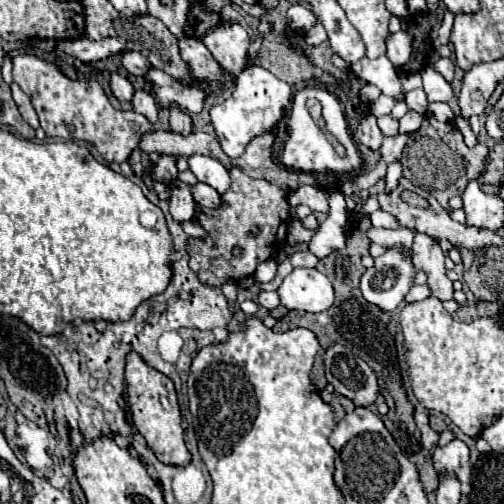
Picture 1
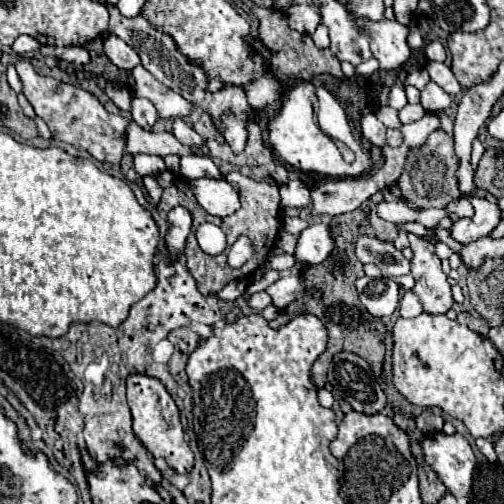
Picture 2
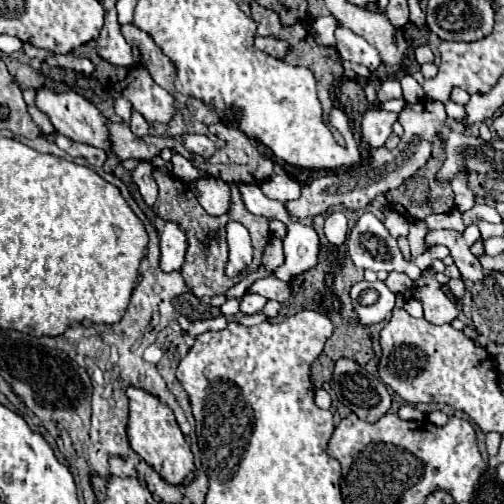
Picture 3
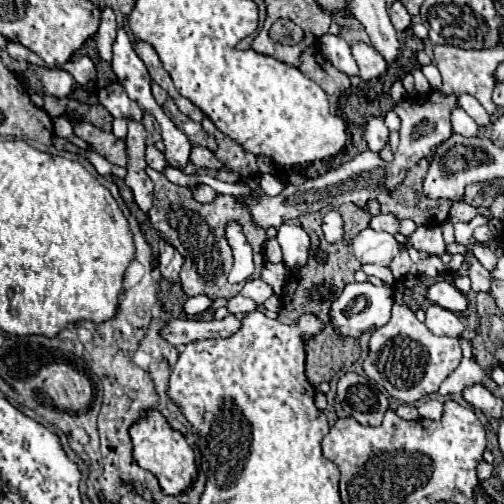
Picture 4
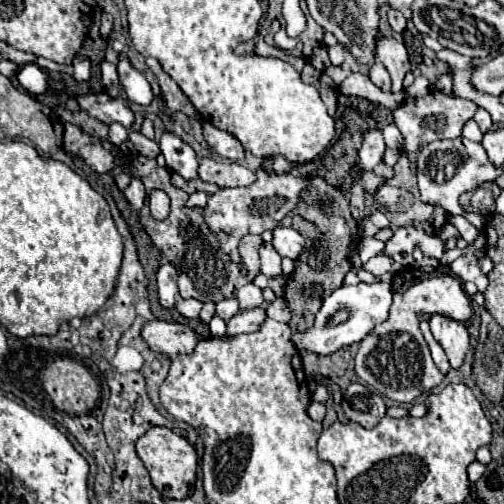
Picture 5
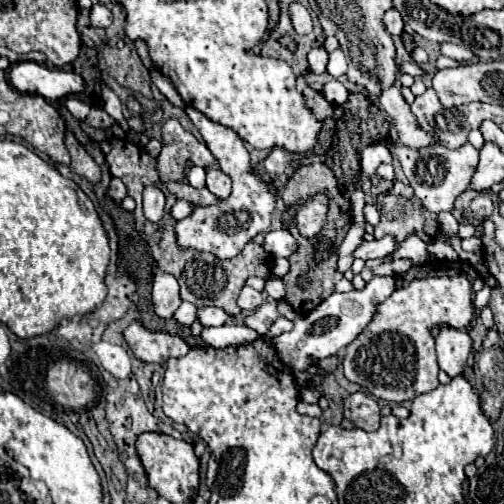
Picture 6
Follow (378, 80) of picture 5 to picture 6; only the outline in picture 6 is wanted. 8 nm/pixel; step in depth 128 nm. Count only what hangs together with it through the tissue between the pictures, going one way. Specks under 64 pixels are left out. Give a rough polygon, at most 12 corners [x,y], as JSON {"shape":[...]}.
{"shape":[[388,88],[380,108],[406,148],[438,144],[418,124],[398,88]]}

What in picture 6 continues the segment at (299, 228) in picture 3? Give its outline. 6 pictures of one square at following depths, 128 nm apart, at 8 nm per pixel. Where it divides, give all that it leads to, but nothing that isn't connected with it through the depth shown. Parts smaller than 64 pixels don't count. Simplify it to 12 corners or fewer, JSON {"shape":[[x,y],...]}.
{"shape":[[272,230],[264,236],[268,256],[288,258],[296,250],[292,234]]}

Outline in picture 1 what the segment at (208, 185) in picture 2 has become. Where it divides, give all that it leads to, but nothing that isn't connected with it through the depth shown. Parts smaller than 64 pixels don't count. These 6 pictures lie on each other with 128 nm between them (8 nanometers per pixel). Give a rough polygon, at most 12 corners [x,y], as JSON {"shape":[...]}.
{"shape":[[198,182],[190,190],[194,202],[220,208],[222,196],[212,186]]}

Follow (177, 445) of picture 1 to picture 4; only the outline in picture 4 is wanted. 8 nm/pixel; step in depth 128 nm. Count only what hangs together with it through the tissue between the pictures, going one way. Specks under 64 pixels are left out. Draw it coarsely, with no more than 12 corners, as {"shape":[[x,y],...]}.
{"shape":[[162,414],[130,428],[134,460],[178,496],[198,474],[194,450]]}

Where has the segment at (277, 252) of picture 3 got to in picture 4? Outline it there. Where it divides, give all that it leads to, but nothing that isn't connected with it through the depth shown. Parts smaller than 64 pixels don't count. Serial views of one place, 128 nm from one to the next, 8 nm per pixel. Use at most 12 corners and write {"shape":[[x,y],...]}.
{"shape":[[266,262],[260,278],[284,294],[288,272],[284,264]]}

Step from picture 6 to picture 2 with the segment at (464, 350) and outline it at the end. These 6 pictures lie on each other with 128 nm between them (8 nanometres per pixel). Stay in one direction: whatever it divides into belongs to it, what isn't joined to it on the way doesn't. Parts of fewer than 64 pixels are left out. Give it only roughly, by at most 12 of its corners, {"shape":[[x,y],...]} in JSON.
{"shape":[[414,234],[412,292],[424,312],[452,308],[450,284],[434,246]]}

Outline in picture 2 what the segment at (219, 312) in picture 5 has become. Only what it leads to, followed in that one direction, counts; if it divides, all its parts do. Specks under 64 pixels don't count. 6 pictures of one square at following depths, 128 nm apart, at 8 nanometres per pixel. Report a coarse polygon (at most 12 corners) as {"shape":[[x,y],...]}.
{"shape":[[266,292],[252,294],[248,304],[264,310],[272,298]]}

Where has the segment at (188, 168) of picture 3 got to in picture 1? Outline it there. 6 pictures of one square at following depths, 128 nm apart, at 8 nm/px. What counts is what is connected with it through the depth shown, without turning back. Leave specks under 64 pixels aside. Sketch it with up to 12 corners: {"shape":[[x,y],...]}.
{"shape":[[190,156],[188,168],[198,182],[224,194],[228,170],[210,156]]}

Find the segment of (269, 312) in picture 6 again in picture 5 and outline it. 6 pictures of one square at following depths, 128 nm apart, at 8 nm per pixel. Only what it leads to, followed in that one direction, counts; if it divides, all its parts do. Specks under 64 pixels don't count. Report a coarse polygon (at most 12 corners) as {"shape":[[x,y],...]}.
{"shape":[[252,308],[228,320],[228,334],[260,330],[264,308]]}

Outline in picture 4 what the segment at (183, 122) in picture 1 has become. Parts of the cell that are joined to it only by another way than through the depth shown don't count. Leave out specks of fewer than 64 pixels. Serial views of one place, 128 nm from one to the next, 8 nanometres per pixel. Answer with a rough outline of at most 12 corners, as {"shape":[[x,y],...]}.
{"shape":[[194,146],[190,160],[196,168],[222,170],[224,164],[204,146]]}

